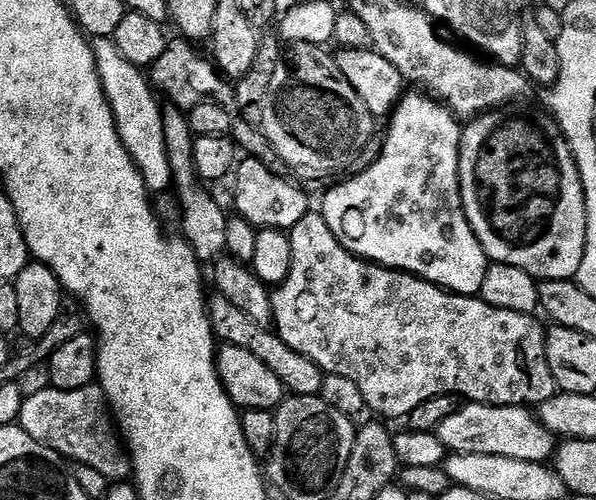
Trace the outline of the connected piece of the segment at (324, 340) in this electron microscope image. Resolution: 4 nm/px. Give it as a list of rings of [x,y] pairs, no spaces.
[[[308,210],[305,218],[297,222],[289,230],[291,245],[293,246],[293,266],[289,270],[289,278],[272,291],[273,302],[273,328],[279,333],[281,339],[287,343],[297,354],[305,354],[317,366],[321,366],[324,374],[332,376],[341,374],[341,378],[349,378],[349,382],[357,382],[357,390],[361,390],[361,398],[368,409],[376,412],[376,417],[386,418],[388,421],[410,417],[421,402],[429,402],[429,398],[438,396],[454,396],[473,404],[492,404],[498,408],[513,408],[516,406],[537,406],[549,398],[557,395],[555,379],[549,370],[549,362],[545,354],[547,334],[544,325],[539,325],[534,315],[513,310],[501,310],[497,306],[489,306],[478,295],[456,296],[445,288],[430,284],[420,276],[412,276],[410,272],[401,272],[397,268],[385,268],[381,264],[373,264],[354,256],[345,246],[341,246],[339,239],[329,230],[322,211]]]

